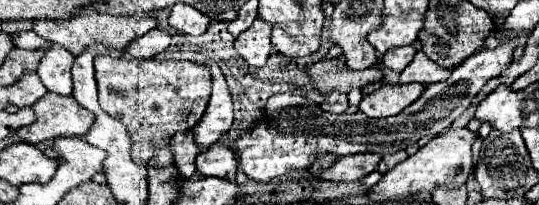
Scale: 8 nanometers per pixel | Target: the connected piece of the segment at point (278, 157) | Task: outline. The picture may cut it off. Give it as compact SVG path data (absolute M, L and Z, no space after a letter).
M506 38L498 48L484 48L470 58L466 58L460 66L456 66L448 80L434 82L434 86L426 86L422 98L396 114L394 118L368 118L358 112L332 114L320 110L314 100L302 98L298 94L276 94L272 96L264 110L262 120L254 126L252 132L238 138L236 148L240 156L242 170L256 182L270 182L278 176L284 176L290 170L304 170L312 164L318 154L334 152L336 156L360 154L360 152L376 152L376 154L394 154L404 150L404 146L414 144L420 136L434 136L450 128L450 124L470 106L472 98L486 86L490 78L496 78L510 66L512 52L518 46L518 38Z

